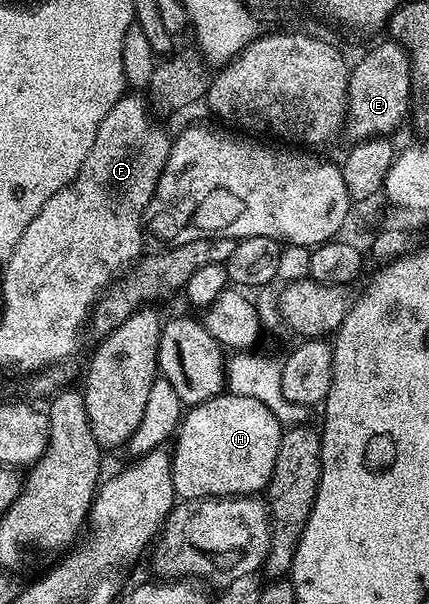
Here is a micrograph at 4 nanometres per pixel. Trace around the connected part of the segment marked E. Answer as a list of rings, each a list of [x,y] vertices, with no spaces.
[[[393,40],[383,41],[350,70],[345,135],[352,142],[394,134],[409,109],[409,97],[413,94],[409,54]]]

